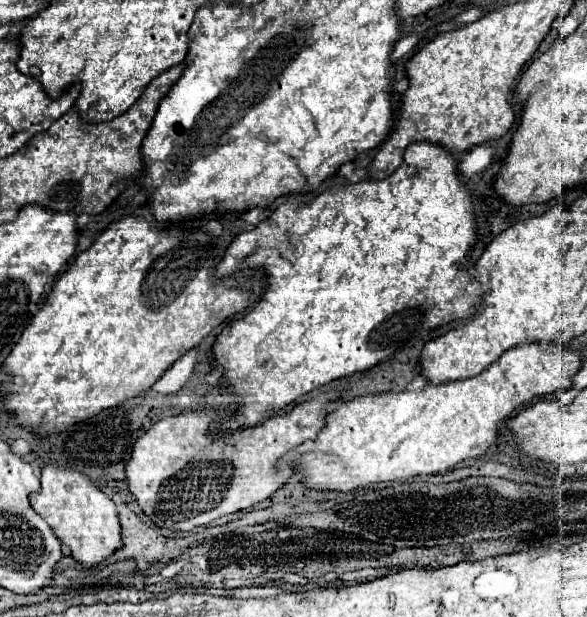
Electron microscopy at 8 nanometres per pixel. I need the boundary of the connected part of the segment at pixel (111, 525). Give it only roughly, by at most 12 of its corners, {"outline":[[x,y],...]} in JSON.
{"outline":[[46,464],[30,504],[76,562],[122,546],[116,504],[84,472]]}

